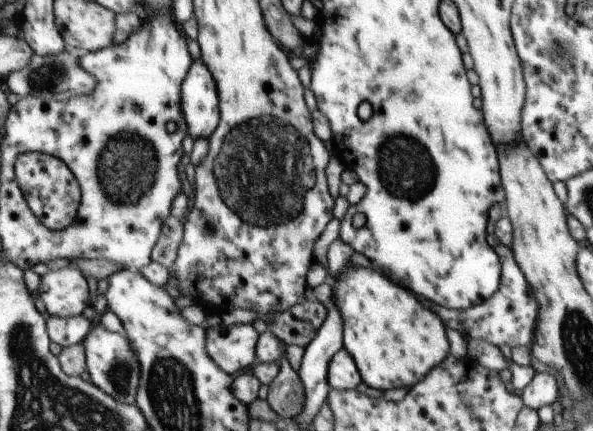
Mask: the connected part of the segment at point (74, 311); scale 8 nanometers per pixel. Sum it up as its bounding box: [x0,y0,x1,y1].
[40,268,92,316]

